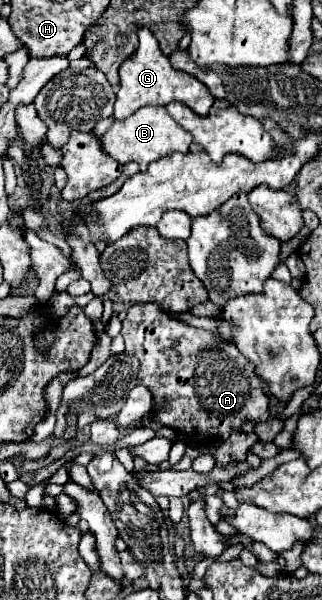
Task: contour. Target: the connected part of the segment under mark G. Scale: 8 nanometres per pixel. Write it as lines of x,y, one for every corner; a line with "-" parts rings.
148,27
138,29
138,49
120,65
120,87
116,93
116,105
114,105
114,119
124,119
130,113
134,113
140,107
146,105
168,105
170,101
180,101
188,105
198,115
208,115
214,97
202,85
196,77
190,77
188,73
182,73
170,65
170,59
162,55
156,37

